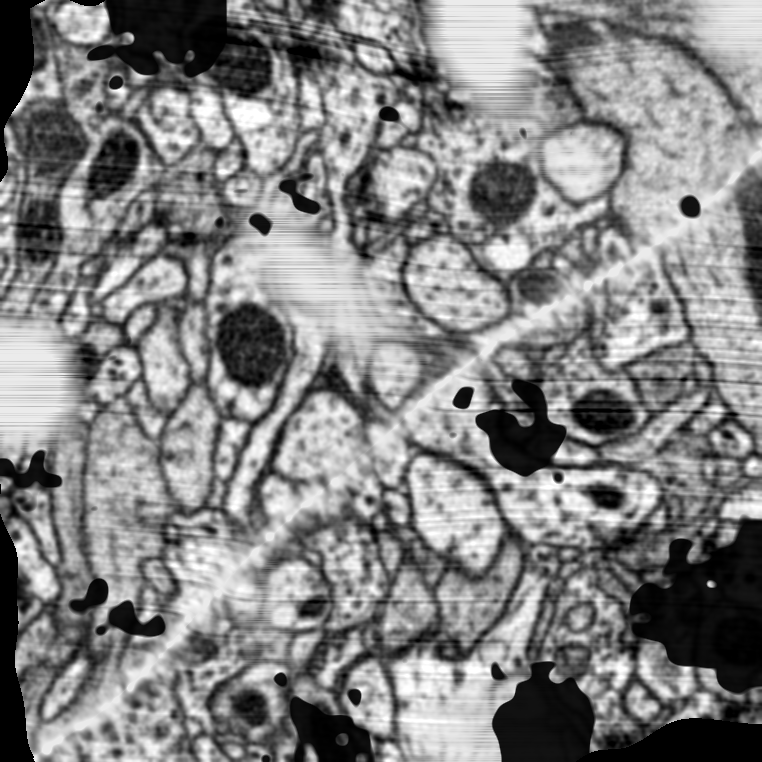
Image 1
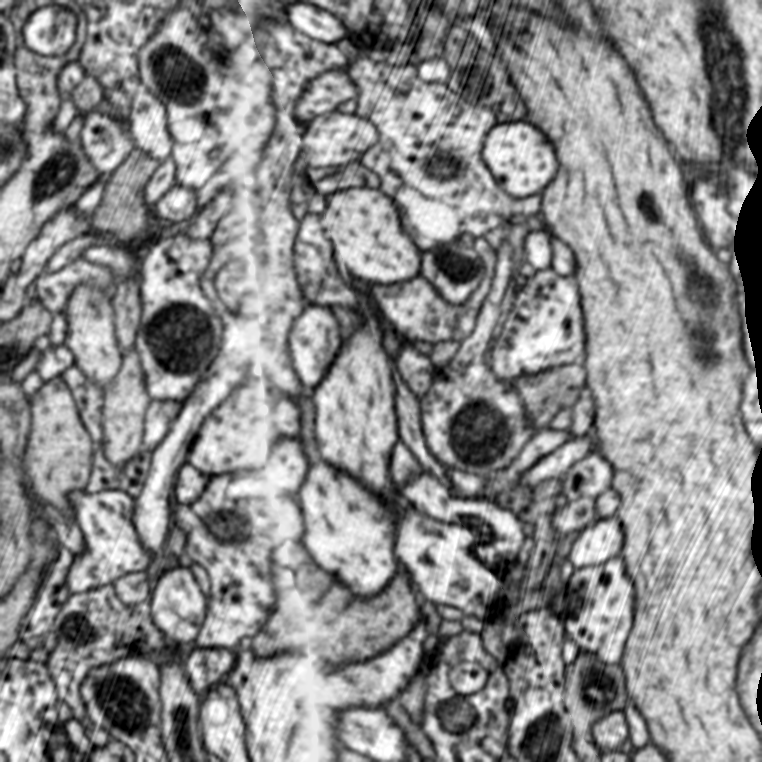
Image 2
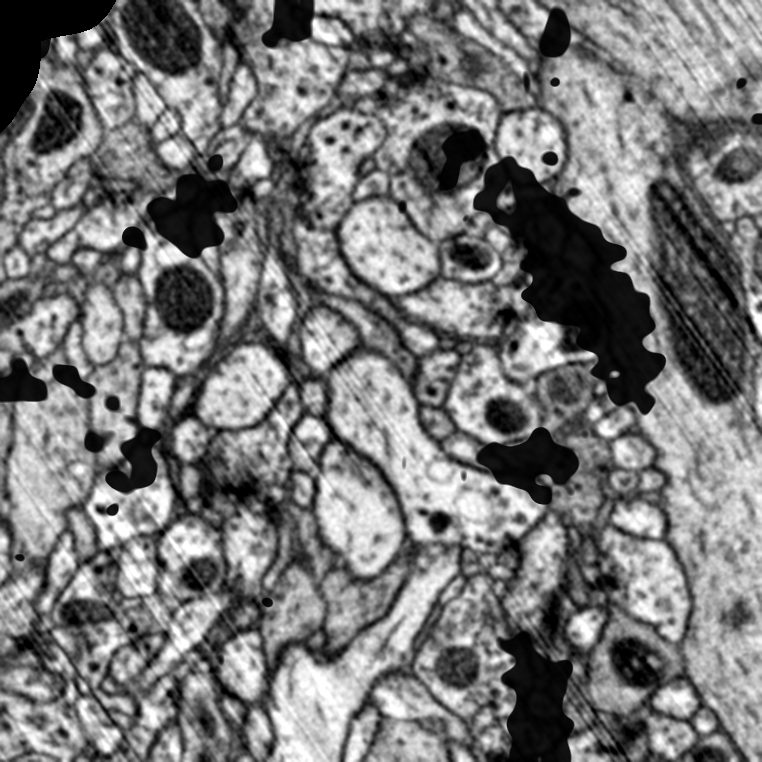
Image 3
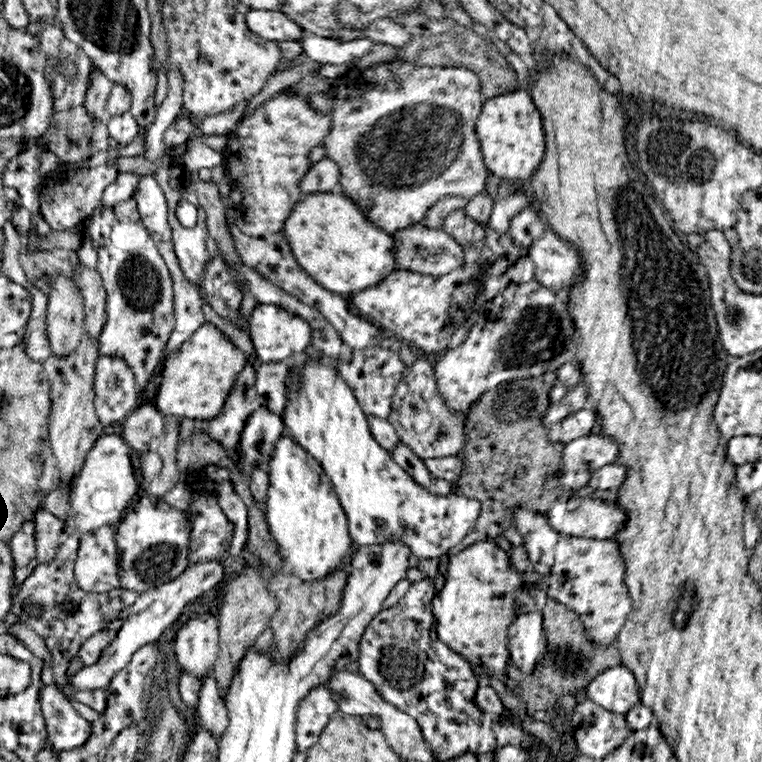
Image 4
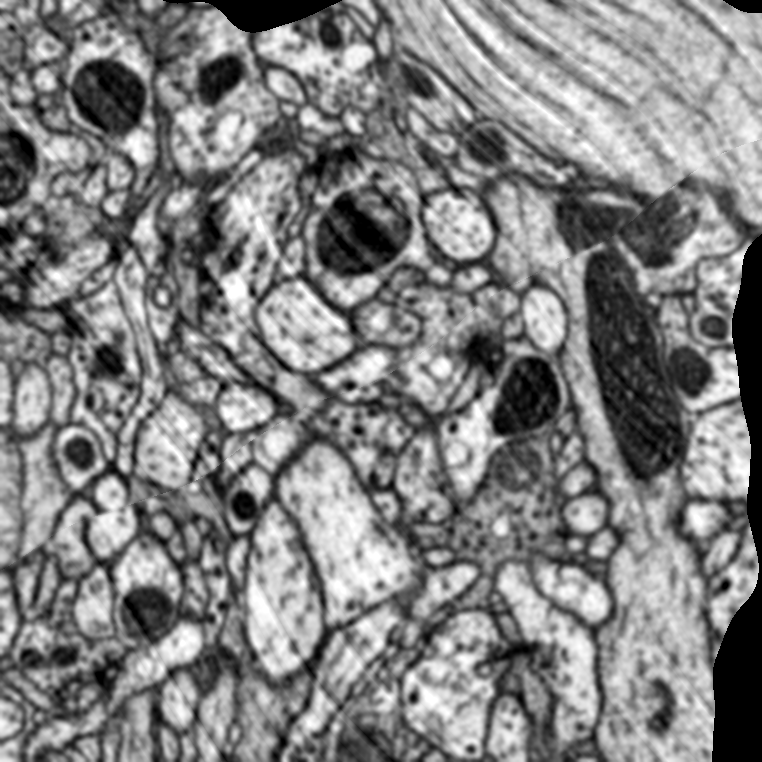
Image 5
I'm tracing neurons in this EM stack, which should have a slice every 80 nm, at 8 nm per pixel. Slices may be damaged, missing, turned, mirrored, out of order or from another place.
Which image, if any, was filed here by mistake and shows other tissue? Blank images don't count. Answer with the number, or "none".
none

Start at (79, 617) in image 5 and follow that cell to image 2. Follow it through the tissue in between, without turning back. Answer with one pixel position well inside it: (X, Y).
(134, 588)

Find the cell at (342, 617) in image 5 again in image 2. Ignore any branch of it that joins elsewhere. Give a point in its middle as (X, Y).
(356, 416)

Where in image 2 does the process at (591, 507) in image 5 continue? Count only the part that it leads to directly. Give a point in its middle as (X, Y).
(588, 476)

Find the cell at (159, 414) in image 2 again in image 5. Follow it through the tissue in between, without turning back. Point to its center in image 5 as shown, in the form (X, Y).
(79, 453)

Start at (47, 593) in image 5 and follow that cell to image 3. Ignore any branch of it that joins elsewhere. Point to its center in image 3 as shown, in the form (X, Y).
(85, 533)

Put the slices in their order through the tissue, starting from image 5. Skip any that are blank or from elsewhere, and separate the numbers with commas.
5, 4, 3, 1, 2

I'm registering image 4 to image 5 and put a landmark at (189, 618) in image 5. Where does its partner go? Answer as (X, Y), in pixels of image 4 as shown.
(206, 552)

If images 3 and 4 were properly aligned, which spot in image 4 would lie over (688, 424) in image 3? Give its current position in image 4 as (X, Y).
(648, 424)

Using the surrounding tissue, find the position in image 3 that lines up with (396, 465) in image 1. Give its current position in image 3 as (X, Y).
(308, 443)

